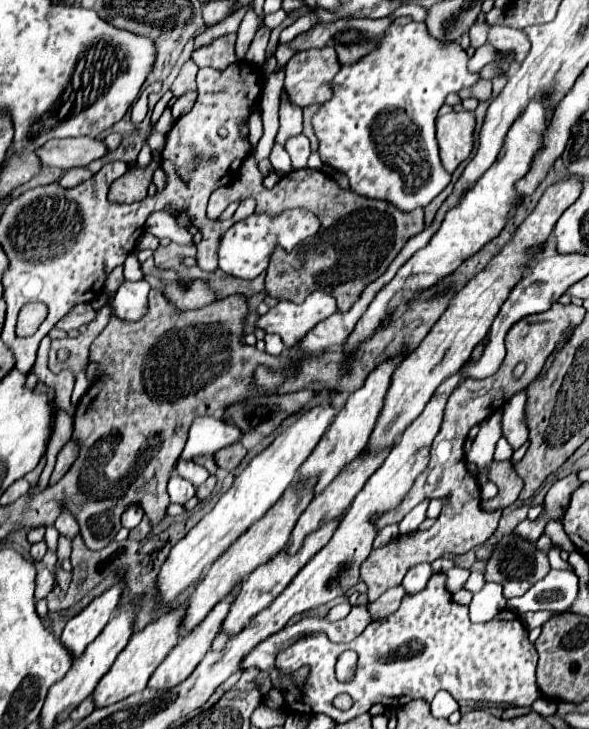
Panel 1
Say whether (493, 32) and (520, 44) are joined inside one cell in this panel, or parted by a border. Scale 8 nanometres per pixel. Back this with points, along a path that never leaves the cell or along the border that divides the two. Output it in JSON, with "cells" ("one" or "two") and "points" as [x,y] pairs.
{"cells":"one","points":[[507,33]]}

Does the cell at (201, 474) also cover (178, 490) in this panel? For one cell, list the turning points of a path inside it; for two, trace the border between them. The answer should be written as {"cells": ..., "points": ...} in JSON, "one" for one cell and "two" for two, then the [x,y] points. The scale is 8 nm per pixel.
{"cells":"two","points":[[174,473],[177,476],[187,479],[188,481],[190,481],[190,483],[192,483],[192,485],[194,485],[194,487],[197,488]]}

